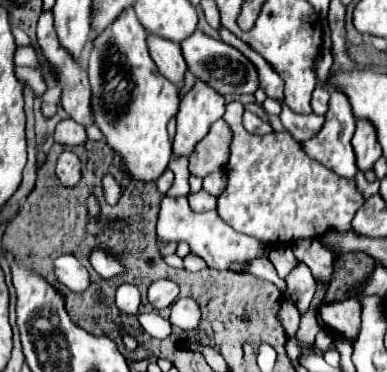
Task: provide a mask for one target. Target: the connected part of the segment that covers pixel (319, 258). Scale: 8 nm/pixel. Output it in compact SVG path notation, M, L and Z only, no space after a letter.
M317 238L297 240L297 244L293 244L293 254L297 256L297 260L305 262L315 276L319 276L321 280L329 284L329 276L333 270L333 258L331 258L331 252L327 252L321 246L321 242L317 242Z

